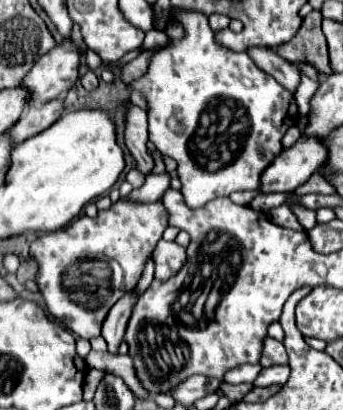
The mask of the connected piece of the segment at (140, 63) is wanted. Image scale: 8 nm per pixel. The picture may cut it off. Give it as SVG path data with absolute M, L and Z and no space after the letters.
M153 47L153 49L147 49L143 51L137 59L133 59L131 63L127 63L121 71L121 79L125 83L129 81L135 81L135 79L141 79L145 73L147 73L147 67L149 67L149 61L151 61L151 55L155 55L161 47Z

